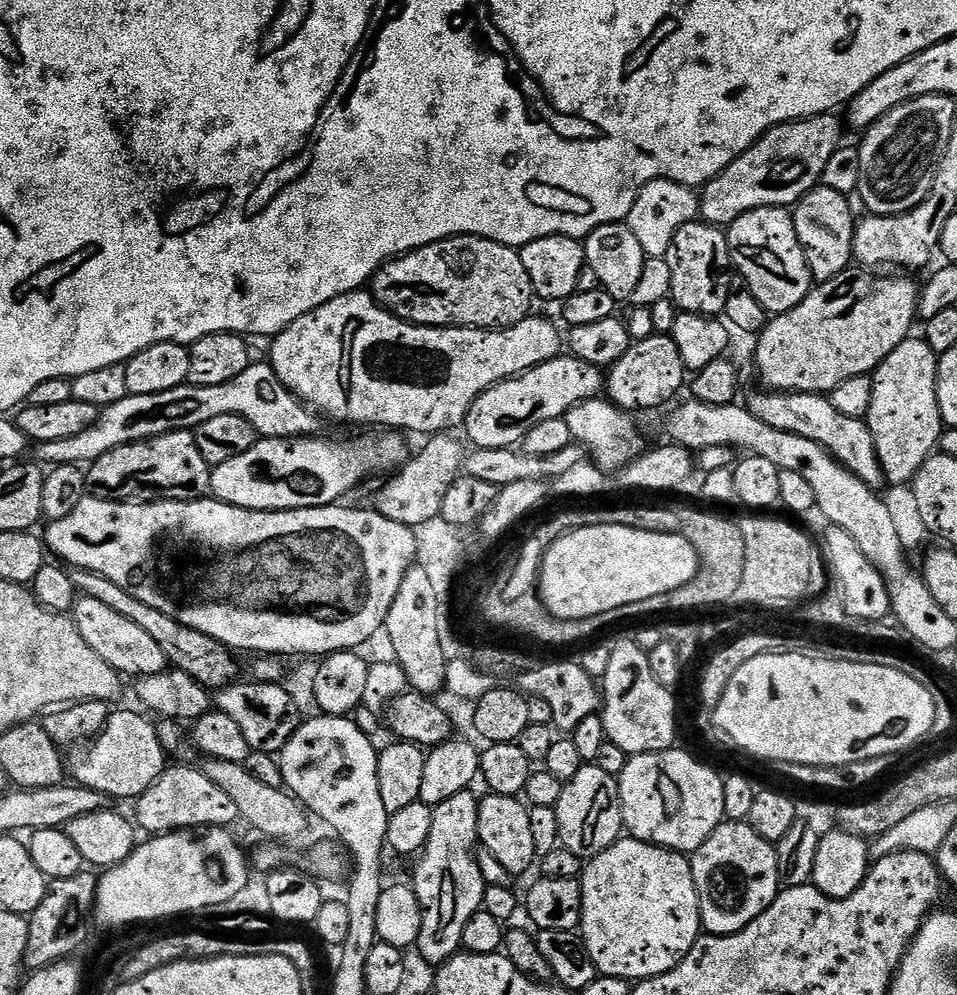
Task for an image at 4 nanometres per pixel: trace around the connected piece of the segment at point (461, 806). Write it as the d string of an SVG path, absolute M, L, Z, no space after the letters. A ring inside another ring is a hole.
M469 790L454 794L433 807L430 838L415 861L416 873L410 879L410 886L416 891L418 906L422 910L422 930L414 948L420 951L426 963L433 966L445 964L461 951L462 930L466 928L466 922L481 911L484 902L486 885L474 855L478 844L476 831L480 809L480 800L474 793Z

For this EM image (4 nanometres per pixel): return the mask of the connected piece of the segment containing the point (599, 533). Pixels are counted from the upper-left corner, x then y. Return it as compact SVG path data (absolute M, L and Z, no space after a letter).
M590 525L557 535L538 569L538 595L544 608L553 621L579 622L607 612L619 613L622 606L665 596L686 586L700 571L700 560L683 534L671 536L670 532L647 532L624 525Z

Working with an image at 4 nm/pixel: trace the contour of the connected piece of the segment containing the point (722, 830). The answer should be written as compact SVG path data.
M747 822L719 824L705 844L698 851L691 853L690 863L694 886L700 899L700 922L703 931L713 936L729 936L741 932L749 922L762 915L782 891L776 844L762 839Z

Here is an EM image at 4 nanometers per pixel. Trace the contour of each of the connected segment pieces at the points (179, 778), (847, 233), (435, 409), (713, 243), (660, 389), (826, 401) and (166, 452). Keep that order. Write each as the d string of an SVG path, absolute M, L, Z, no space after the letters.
M165 767L164 773L141 796L136 797L134 807L136 807L135 823L141 833L148 832L144 834L228 828L240 820L236 803L223 792L222 786L210 782L210 778L206 778L206 774L199 767Z
M823 186L811 188L794 205L792 221L798 234L798 242L806 254L808 268L812 271L813 281L823 282L836 276L843 276L849 271L848 263L853 263L852 247L856 237L857 217L852 217L849 197L838 190Z
M357 290L347 292L345 296L334 298L298 318L292 324L287 324L283 330L271 341L272 357L270 363L272 369L278 374L278 378L298 399L304 401L309 408L315 410L321 417L329 416L340 424L381 424L384 430L399 430L401 433L428 432L427 434L444 434L449 430L459 429L468 416L470 406L487 388L492 388L512 376L521 376L529 372L534 366L538 366L547 360L553 360L562 352L562 332L555 328L548 320L543 320L537 314L529 314L521 324L513 328L503 330L489 330L487 328L426 328L422 324L410 324L406 320L399 320L392 312L380 307L374 297L367 291Z
M703 222L682 226L682 230L674 234L674 242L666 259L670 266L670 299L677 309L699 316L719 317L724 311L728 297L734 291L732 255L728 249L725 229Z
M651 334L645 340L637 339L631 348L618 358L618 362L612 365L610 369L610 392L612 388L611 399L625 412L641 414L647 408L660 408L667 400L675 401L677 399L676 391L686 384L686 369L682 362L682 354L678 354L678 346L668 334Z
M759 391L746 401L746 407L754 414L754 418L762 418L762 422L766 422L766 426L774 426L774 430L786 430L790 434L798 434L818 442L842 467L850 469L858 479L874 489L879 489L885 483L884 471L880 469L880 459L876 453L876 443L864 420L846 418L846 414L834 410L831 399L824 394Z
M195 431L167 432L149 440L139 440L102 454L93 464L87 465L88 492L99 500L123 500L125 502L151 502L153 500L198 500L212 491L212 468L198 450Z

